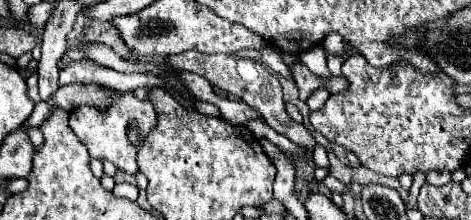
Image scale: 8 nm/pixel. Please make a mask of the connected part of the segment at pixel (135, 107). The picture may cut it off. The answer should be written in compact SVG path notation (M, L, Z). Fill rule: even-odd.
M124 93L116 97L116 103L108 111L96 111L94 107L78 107L70 113L70 129L78 135L78 139L88 147L90 157L108 159L120 171L136 175L136 153L144 143L146 135L156 125L156 111L150 99L140 101L132 93Z

